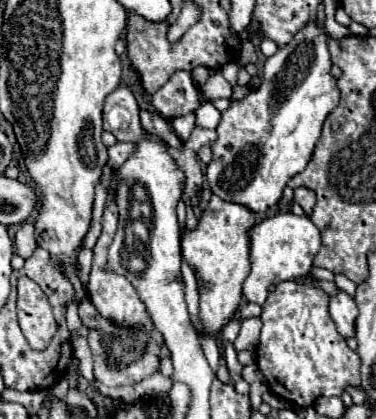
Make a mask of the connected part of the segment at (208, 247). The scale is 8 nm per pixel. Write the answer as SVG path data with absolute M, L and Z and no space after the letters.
M212 195L206 209L202 211L202 217L198 219L196 229L188 229L188 227L180 229L182 257L194 269L196 277L204 283L204 289L200 291L200 307L198 307L200 323L198 323L198 327L194 327L196 335L208 333L214 339L218 339L220 331L234 319L234 315L242 303L242 283L244 283L246 275L250 273L248 229L256 221L274 215L276 209L278 207L256 215L242 205L228 203L228 201L222 201L220 197Z

